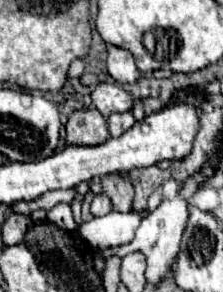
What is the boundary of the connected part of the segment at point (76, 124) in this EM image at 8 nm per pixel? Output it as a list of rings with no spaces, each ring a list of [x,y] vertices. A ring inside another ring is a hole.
[[[97,109],[75,111],[65,125],[65,139],[69,145],[93,147],[109,139],[107,119]]]

